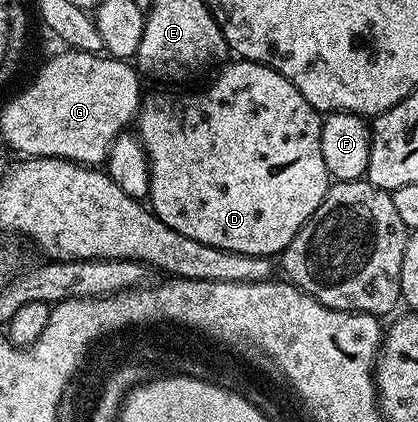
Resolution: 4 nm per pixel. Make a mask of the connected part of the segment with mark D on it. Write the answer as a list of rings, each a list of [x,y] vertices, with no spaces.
[[[236,58],[234,62],[220,66],[219,76],[200,95],[170,95],[167,91],[159,91],[148,99],[146,96],[140,102],[137,134],[147,151],[147,160],[151,166],[149,207],[169,229],[185,237],[193,237],[193,241],[201,241],[201,245],[213,245],[213,249],[225,249],[229,253],[279,257],[289,245],[289,241],[293,241],[293,237],[297,237],[297,233],[306,225],[309,217],[317,213],[317,205],[325,201],[327,190],[333,182],[330,173],[325,169],[325,157],[321,157],[323,119],[320,112],[315,111],[313,105],[305,101],[305,97],[301,97],[297,85],[281,77],[281,73],[263,63],[254,63],[248,59]]]

